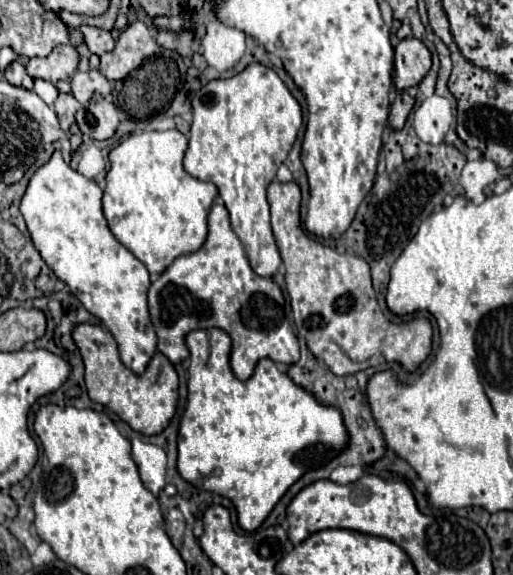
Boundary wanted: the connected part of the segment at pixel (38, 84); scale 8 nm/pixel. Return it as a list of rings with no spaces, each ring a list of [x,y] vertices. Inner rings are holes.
[[[37,79],[37,81],[35,81],[33,93],[37,93],[37,95],[47,103],[47,105],[53,105],[53,103],[55,103],[55,99],[57,99],[57,95],[59,95],[53,83],[49,83],[49,81],[41,81],[41,79]]]

